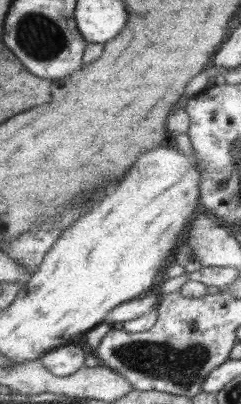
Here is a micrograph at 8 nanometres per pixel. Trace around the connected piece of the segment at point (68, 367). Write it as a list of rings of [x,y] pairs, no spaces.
[[[67,343],[65,346],[59,346],[42,355],[39,360],[49,373],[57,377],[67,377],[85,366],[85,356],[87,352],[81,347]]]

